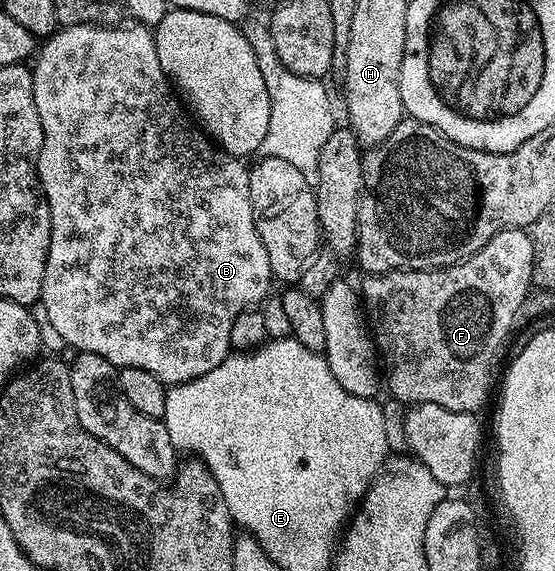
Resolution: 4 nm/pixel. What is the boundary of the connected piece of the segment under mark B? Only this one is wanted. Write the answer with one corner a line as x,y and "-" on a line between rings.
123,24
123,25
120,25
120,26
67,26
67,27
65,27
65,28
62,28
62,29
59,29
59,30
58,30
58,31
57,31
57,32
55,32
55,33
53,33
53,34
51,34
51,35
50,35
50,37
49,37
49,38
47,38
47,39
45,39
45,41
43,41
43,42
42,42
42,43
41,43
41,46
40,46
40,49
39,49
39,50
38,50
38,51
37,51
37,54
36,54
36,59
37,59
37,58
38,58
38,63
36,63
36,64
35,64
35,63
33,63
33,66
32,66
32,73
33,73
33,75
34,75
34,95
35,95
35,96
36,96
36,112
40,112
40,124
41,124
41,125
42,125
42,127
43,127
43,128
44,128
44,144
43,144
43,145
42,145
42,147
41,147
41,148
40,148
40,156
39,156
39,157
38,157
38,185
39,185
39,186
41,186
41,187
42,187
42,193
43,193
43,194
45,194
45,196
46,196
46,203
47,203
47,204
48,204
48,212
49,212
49,213
50,213
50,247
49,247
49,248
48,248
48,260
47,260
47,261
46,261
46,267
45,267
45,268
44,268
44,284
43,284
43,285
42,285
42,296
41,296
41,299
40,299
40,304
41,304
41,305
42,305
42,306
43,306
43,308
44,308
44,309
45,309
45,310
47,310
47,311
48,311
48,316
49,316
49,317
50,317
50,320
51,320
51,323
52,323
52,324
53,324
53,326
54,326
54,327
55,327
55,328
56,328
56,332
60,332
60,336
64,336
64,340
65,340
65,341
66,341
66,344
67,344
67,347
70,347
70,348
73,348
73,346
75,346
75,348
76,348
76,349
75,349
75,351
78,351
78,352
81,352
81,353
83,353
83,354
95,354
95,355
96,355
96,356
104,356
104,360
108,360
108,361
109,361
109,362
110,362
110,363
111,363
111,364
112,364
112,365
113,365
113,366
115,366
115,368
121,368
121,367
123,367
123,366
127,366
127,367
128,367
128,368
144,368
144,372
152,372
152,376
156,376
156,380
160,380
160,381
161,381
161,382
164,382
164,383
166,383
166,385
167,385
167,387
171,387
171,386
178,386
178,385
179,385
179,384
181,384
181,382
187,382
187,381
188,381
188,380
196,380
196,376
204,376
204,372
212,372
212,368
216,368
216,364
220,364
220,363
221,363
221,362
223,362
223,360
225,360
225,358
226,358
226,357
227,357
227,356
229,356
229,355
230,355
230,353
231,353
231,352
232,352
232,347
231,347
231,344
230,344
230,337
231,337
231,336
232,336
232,324
233,324
233,323
234,323
234,321
235,321
235,320
236,320
236,316
240,316
240,312
244,312
244,311
245,311
245,310
249,310
249,309
251,309
251,308
254,308
254,307
257,307
257,306
258,306
258,305
259,305
259,304
262,304
262,303
258,303
258,302
262,302
262,301
264,301
264,300
265,300
265,298
266,298
266,293
268,293
268,292
269,292
269,290
270,290
270,282
271,282
271,283
272,283
272,275
271,275
271,273
270,273
270,265
269,265
269,264
268,264
268,252
264,252
264,244
260,244
260,236
259,236
259,235
258,235
258,233
257,233
257,232
256,232
256,224
255,224
255,223
254,223
254,217
253,217
253,216
252,216
252,200
251,200
251,199
250,199
250,171
249,171
249,169
248,169
248,166
247,166
247,163
246,163
246,162
245,162
245,161
243,161
243,159
241,159
241,158
234,158
234,157
233,157
233,156
231,156
231,154
230,154
230,153
229,153
229,152
228,152
228,151
227,151
227,150
224,150
224,149
222,149
222,147
221,147
221,146
219,146
219,145
217,145
217,144
215,144
215,143
214,143
214,142
213,142
213,141
211,141
211,139
210,139
210,138
209,138
209,137
207,137
207,135
206,135
206,134
205,134
205,133
203,133
203,131
202,131
202,130
201,130
201,129
199,129
199,127
198,127
198,126
197,126
197,125
196,125
196,122
195,122
195,119
194,119
194,118
193,118
193,117
191,117
191,115
190,115
190,114
189,114
189,113
187,113
187,111
186,111
186,110
185,110
185,109
184,109
184,106
183,106
183,103
182,103
182,102
181,102
181,101
180,101
180,99
179,99
179,97
178,97
178,95
177,95
177,93
175,93
175,91
174,91
174,90
173,90
173,89
172,89
172,87
171,87
171,85
170,85
170,80
169,80
169,78
167,78
167,77
166,77
166,73
164,73
164,72
163,72
163,71
162,71
162,69
161,69
161,68
160,68
160,56
156,56
156,44
155,44
155,43
154,43
154,36
153,36
153,33
152,33
152,30
151,30
151,27
149,27
149,26
143,26
143,25
141,25
141,24

